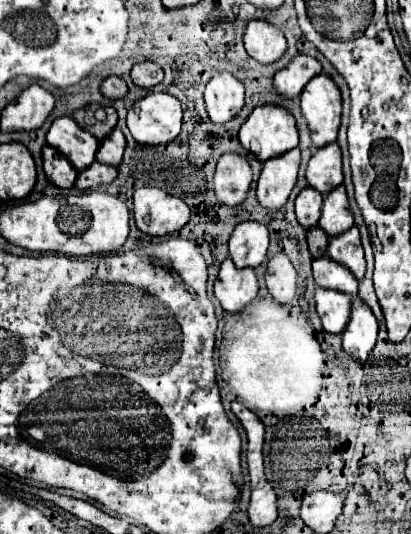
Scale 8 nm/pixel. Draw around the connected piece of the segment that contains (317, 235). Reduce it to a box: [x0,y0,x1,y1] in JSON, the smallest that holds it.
[307,227,329,257]

